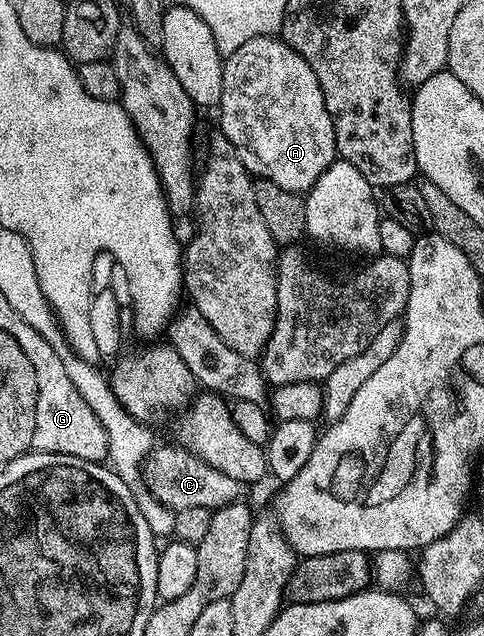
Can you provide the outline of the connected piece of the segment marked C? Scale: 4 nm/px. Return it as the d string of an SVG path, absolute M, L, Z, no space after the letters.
M181 444L163 447L160 445L153 449L142 465L142 480L152 496L174 512L192 507L202 507L214 512L225 505L238 503L244 497L244 492L247 492L245 484L228 477L221 470L216 470Z

